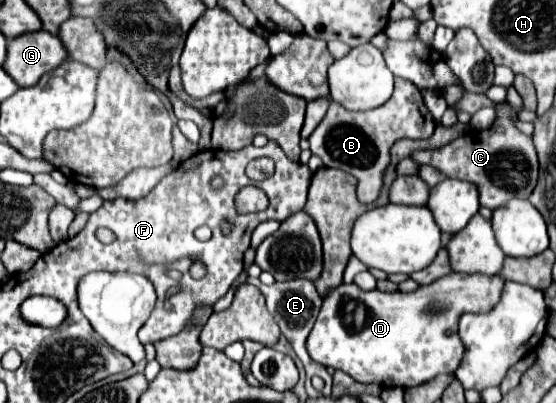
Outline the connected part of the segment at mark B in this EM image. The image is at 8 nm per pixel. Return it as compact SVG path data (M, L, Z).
M396 79L394 95L380 107L370 111L348 111L340 103L330 101L330 107L320 125L308 137L312 155L318 155L324 167L346 171L358 179L360 203L374 203L384 185L384 173L390 163L390 147L402 139L428 139L436 129L436 121L428 109L422 107L422 93L408 79Z

